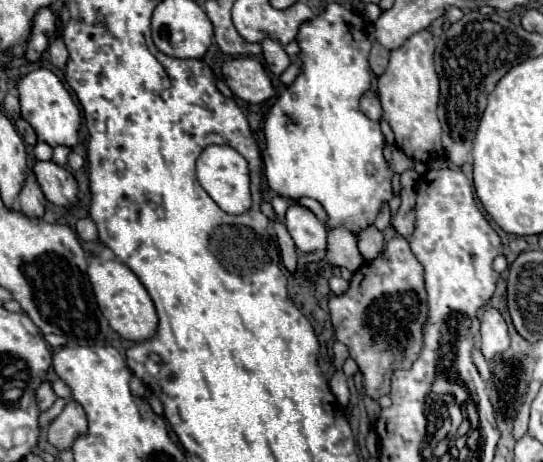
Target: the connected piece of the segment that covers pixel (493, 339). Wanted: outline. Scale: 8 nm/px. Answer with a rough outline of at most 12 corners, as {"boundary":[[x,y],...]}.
{"boundary":[[496,308],[482,312],[480,350],[490,360],[508,350],[506,320]]}

